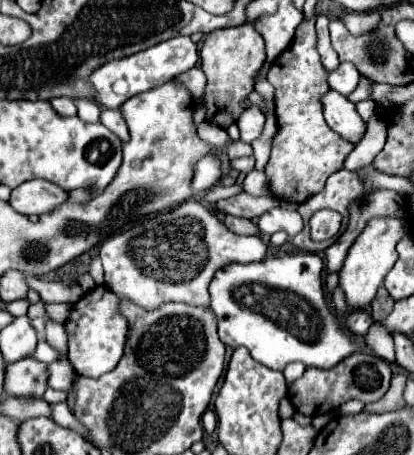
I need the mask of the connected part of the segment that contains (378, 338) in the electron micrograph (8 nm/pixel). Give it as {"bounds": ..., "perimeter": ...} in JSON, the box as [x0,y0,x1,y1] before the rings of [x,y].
{"bounds":[366,325,394,361],"perimeter":[[[376,325],[370,327],[366,335],[366,345],[372,349],[372,353],[384,361],[394,359],[394,345],[392,345],[392,335],[386,329],[376,329]]]}

